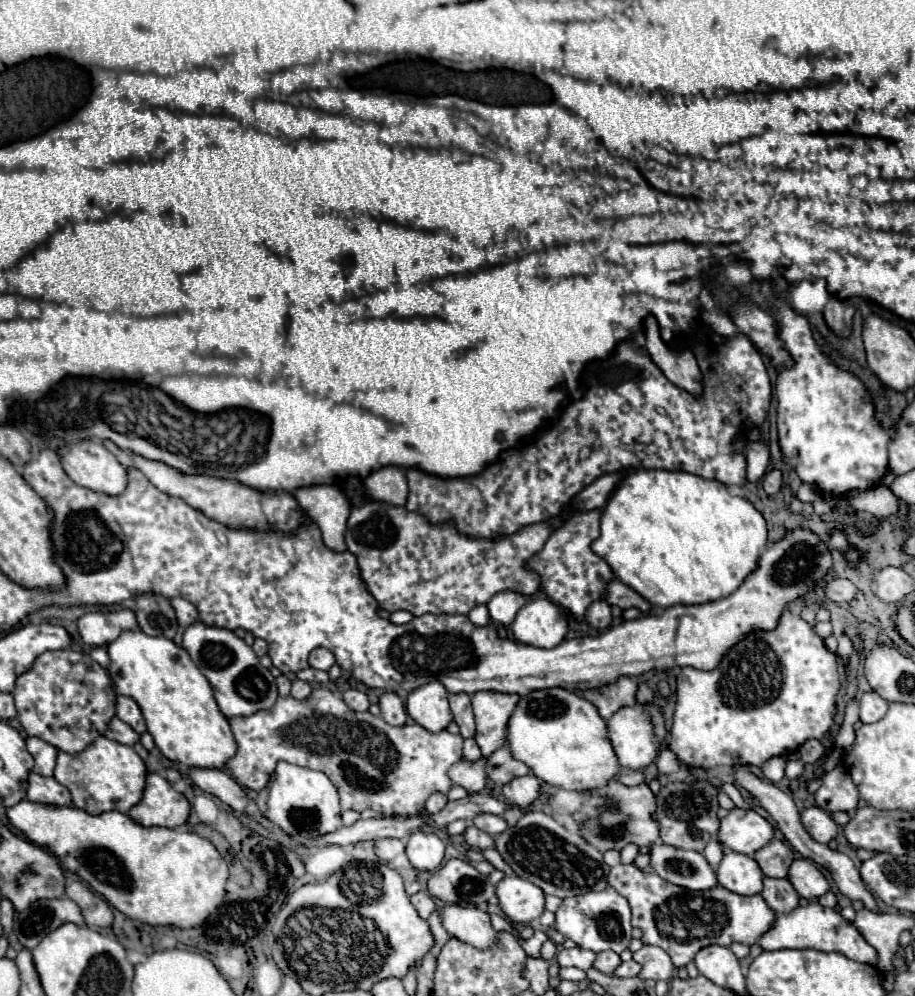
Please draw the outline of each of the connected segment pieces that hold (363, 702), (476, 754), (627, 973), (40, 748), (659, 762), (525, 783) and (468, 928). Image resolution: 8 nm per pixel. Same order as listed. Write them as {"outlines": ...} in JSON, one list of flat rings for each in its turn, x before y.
{"outlines":[[[346,690,346,692,344,692,344,702,346,702,352,710,356,710,356,712,364,712,364,710,368,710,368,706,370,706,368,696,366,696,364,692,360,692,360,690]],[[466,738,464,740,464,758,466,760,478,760,482,754,480,754,480,748,476,744,474,738]],[[628,960,628,962,622,962,616,970,614,970,614,976,622,976,622,978,634,978,642,972,642,966,638,966,638,962,634,960]],[[26,738,26,746,28,746,28,752,32,754,32,758,36,762,34,772,42,774,42,776,52,776,58,750,40,738]],[[668,748,660,750,660,754,656,758,656,770,658,770,658,774,674,774,678,768,680,768,680,764,678,764,676,756]],[[532,774,522,778,512,778,506,786,502,786,502,796,510,804,510,810,504,814,508,826,514,826,514,822,522,818,524,810,538,798,538,794,540,794,540,782]],[[446,906,442,910,444,914,444,928,448,930,450,936,476,946,480,950,496,946,498,944,498,932,494,930,490,922,490,914,474,908,474,906]]]}

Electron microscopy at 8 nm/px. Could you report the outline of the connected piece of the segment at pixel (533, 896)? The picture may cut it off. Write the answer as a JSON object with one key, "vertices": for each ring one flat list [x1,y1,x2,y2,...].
{"vertices":[[506,876,496,886,500,908,514,924,528,924,544,912,544,892,518,876]]}

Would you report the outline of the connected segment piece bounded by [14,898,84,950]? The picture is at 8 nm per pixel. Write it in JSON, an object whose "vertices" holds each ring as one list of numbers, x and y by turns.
{"vertices":[[70,898,38,900,16,914,14,934,24,948,32,950,48,932,56,930,66,922,84,926,82,910,76,902,70,902]]}

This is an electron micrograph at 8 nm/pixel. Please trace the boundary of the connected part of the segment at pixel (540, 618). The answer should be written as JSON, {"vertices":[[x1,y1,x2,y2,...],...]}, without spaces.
{"vertices":[[536,598,522,606,512,622,514,638,536,648,554,648,568,632,568,614,548,598]]}

